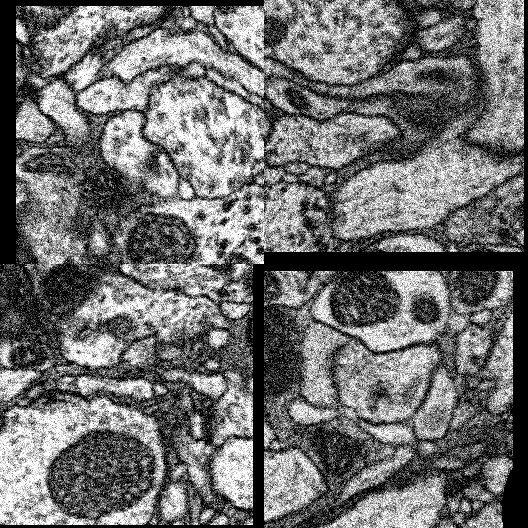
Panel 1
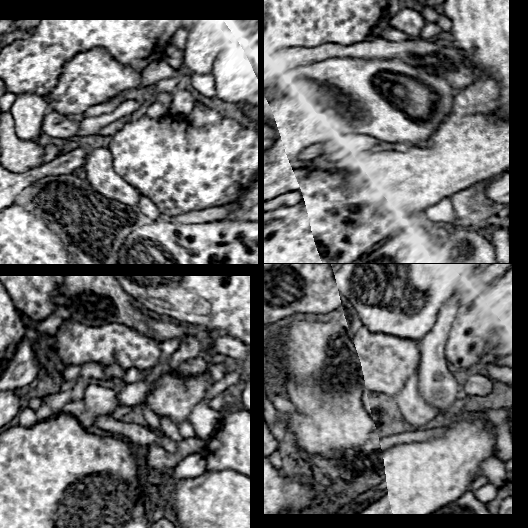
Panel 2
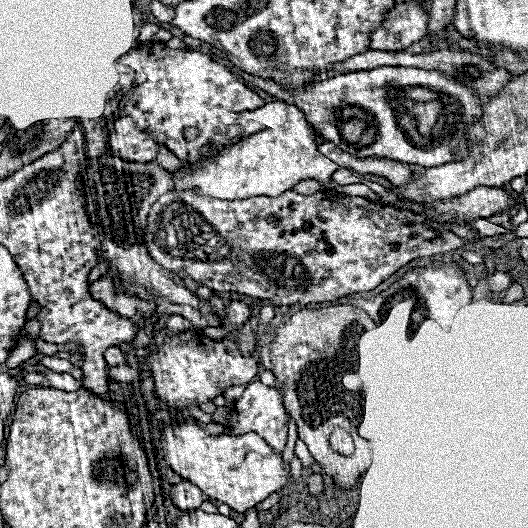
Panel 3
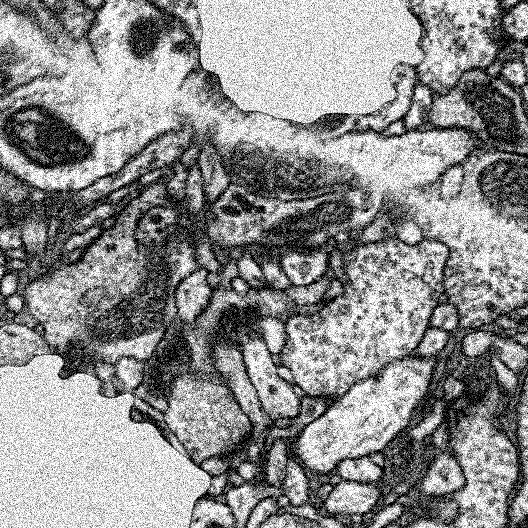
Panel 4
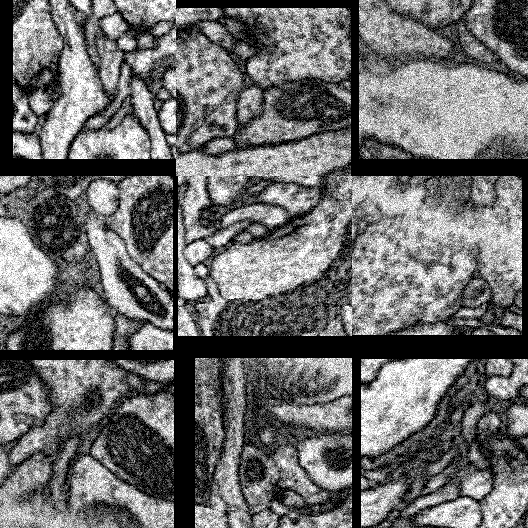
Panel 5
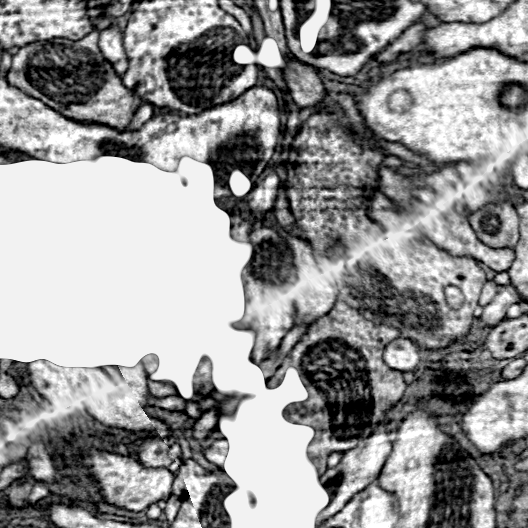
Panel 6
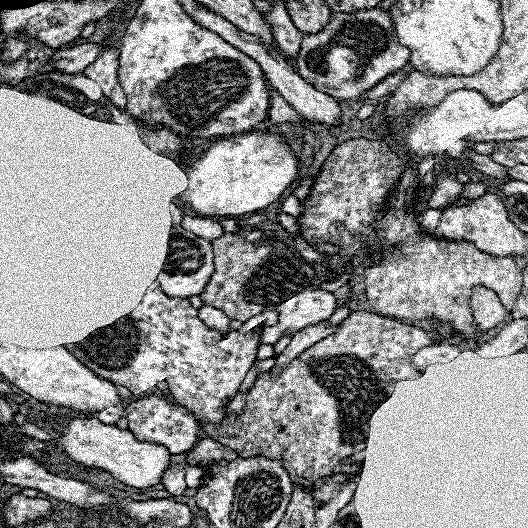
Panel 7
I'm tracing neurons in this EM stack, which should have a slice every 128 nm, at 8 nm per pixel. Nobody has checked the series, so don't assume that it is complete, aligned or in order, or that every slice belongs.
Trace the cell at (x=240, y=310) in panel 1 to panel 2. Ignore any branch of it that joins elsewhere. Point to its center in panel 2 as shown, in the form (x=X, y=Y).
(x=227, y=346)

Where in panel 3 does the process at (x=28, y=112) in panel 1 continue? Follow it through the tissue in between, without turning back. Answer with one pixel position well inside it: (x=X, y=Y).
(x=45, y=129)

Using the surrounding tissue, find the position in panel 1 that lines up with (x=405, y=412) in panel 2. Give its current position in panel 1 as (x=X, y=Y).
(x=404, y=432)

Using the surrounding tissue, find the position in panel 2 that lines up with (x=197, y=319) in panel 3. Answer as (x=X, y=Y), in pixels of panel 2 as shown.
(x=176, y=345)

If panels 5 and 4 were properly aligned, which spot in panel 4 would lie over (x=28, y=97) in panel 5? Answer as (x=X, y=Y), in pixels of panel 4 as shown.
(x=218, y=474)

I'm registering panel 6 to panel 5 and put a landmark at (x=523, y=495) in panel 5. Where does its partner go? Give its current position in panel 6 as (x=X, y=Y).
(x=18, y=489)

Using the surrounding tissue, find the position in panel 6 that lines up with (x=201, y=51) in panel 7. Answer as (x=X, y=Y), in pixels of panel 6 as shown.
(x=204, y=18)

